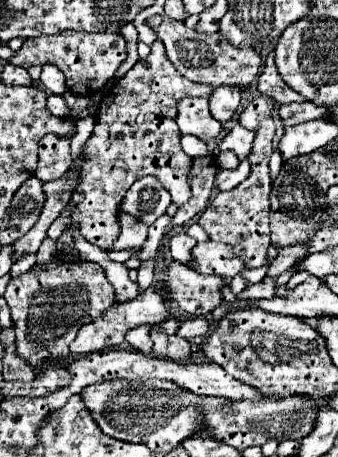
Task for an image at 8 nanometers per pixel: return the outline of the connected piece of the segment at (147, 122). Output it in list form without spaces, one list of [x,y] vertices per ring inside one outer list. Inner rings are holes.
[[[160,39],[150,47],[150,55],[140,59],[120,81],[116,81],[98,105],[96,127],[84,149],[80,185],[70,201],[74,207],[72,225],[80,225],[84,239],[104,251],[110,251],[120,235],[120,223],[116,221],[118,205],[136,179],[156,175],[164,189],[170,191],[172,203],[176,205],[182,205],[190,197],[188,169],[192,159],[180,147],[176,103],[180,97],[210,97],[212,91],[208,85],[194,85],[176,73]]]

